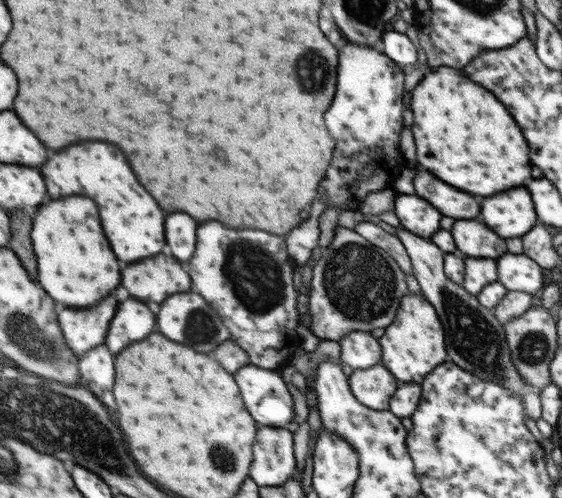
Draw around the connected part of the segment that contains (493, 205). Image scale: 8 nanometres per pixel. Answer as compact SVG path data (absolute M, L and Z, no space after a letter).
M516 187L482 201L480 217L488 227L496 227L506 239L522 237L536 225L534 203L526 187Z

